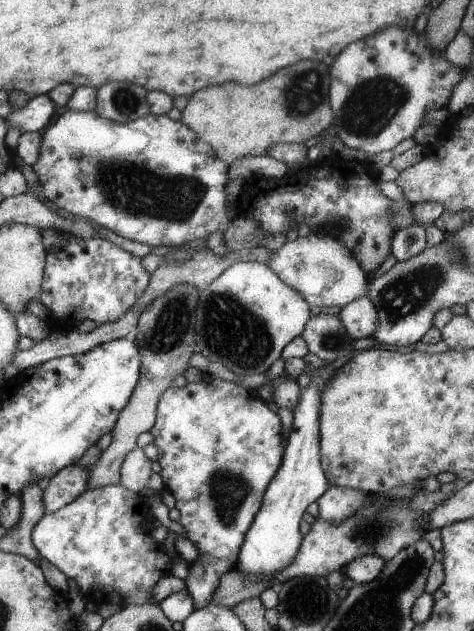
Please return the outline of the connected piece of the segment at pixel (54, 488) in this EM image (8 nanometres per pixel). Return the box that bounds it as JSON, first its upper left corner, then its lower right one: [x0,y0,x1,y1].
[42,465,89,513]

